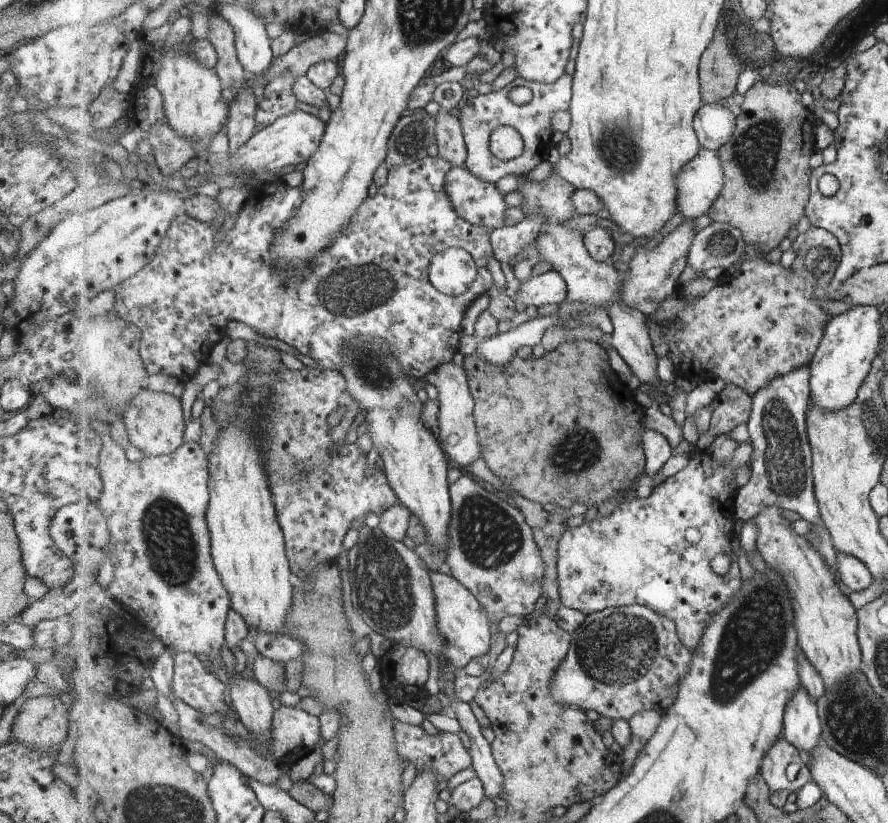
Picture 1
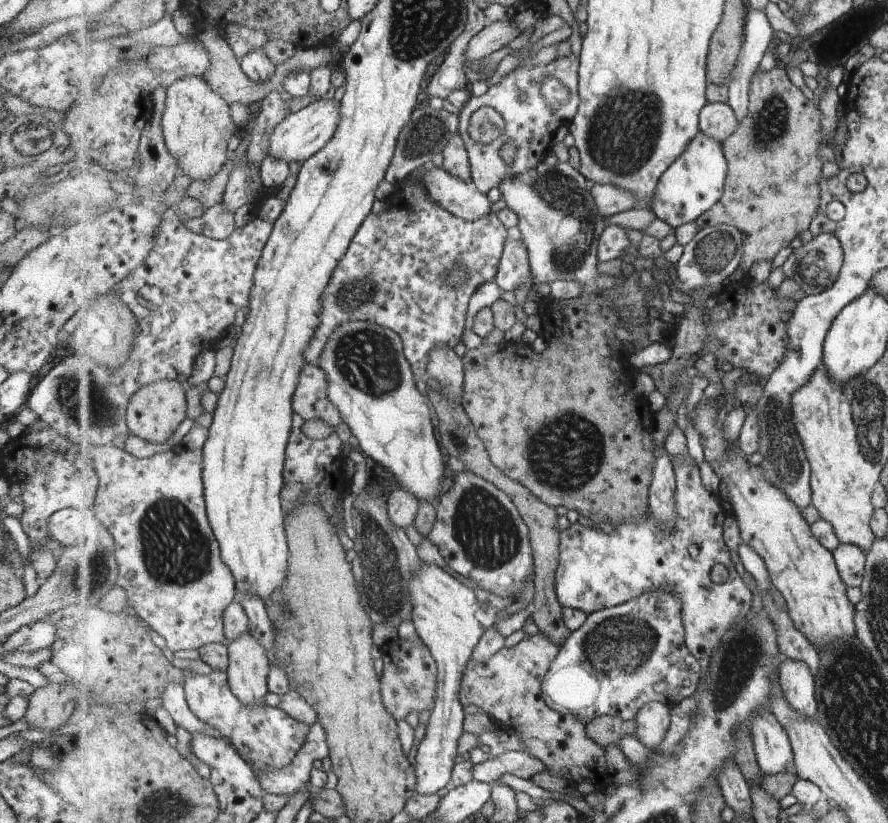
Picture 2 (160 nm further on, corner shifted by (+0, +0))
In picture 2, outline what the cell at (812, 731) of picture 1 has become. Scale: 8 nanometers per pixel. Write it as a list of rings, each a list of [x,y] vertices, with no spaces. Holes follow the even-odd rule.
[[[785,657],[777,676],[791,706],[800,715],[815,718],[819,703],[816,676],[810,666],[802,660]]]

